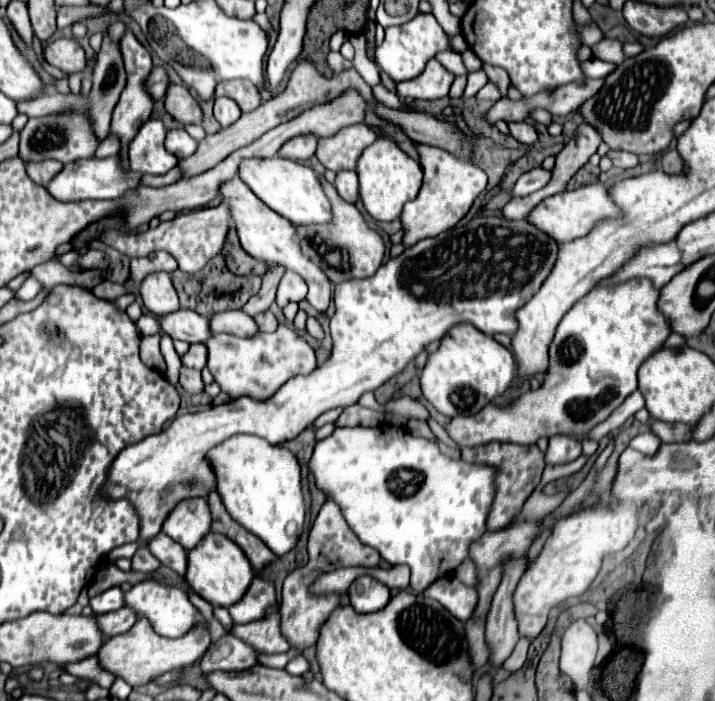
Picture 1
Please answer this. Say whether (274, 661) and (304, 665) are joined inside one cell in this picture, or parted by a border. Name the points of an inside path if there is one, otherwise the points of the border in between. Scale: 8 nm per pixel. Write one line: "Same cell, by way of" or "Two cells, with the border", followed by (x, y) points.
Two cells, with the border (285, 669), (290, 660), (292, 660), (296, 656), (302, 655)

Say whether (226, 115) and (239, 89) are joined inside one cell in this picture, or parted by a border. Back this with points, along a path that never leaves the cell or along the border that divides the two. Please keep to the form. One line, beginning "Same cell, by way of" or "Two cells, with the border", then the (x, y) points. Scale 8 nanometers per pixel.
Two cells, with the border (215, 98), (232, 98), (232, 100), (235, 100), (238, 103), (238, 106), (240, 106), (241, 111), (243, 113)

